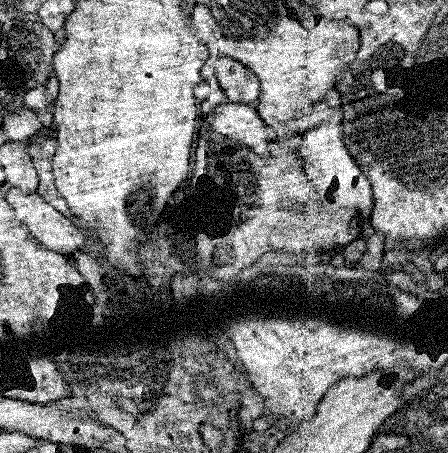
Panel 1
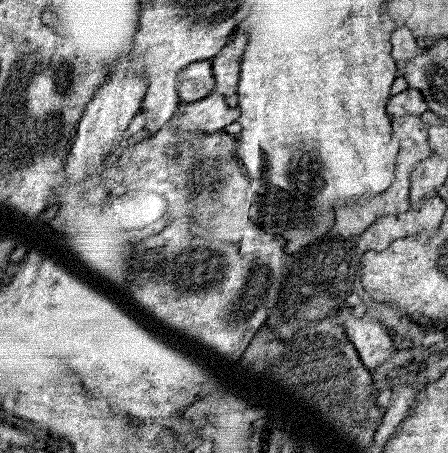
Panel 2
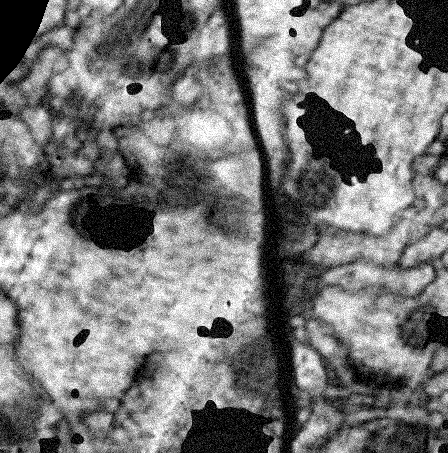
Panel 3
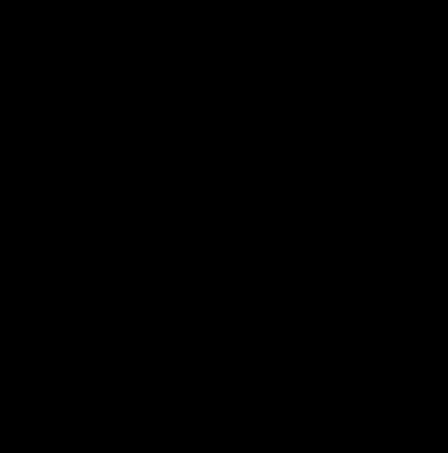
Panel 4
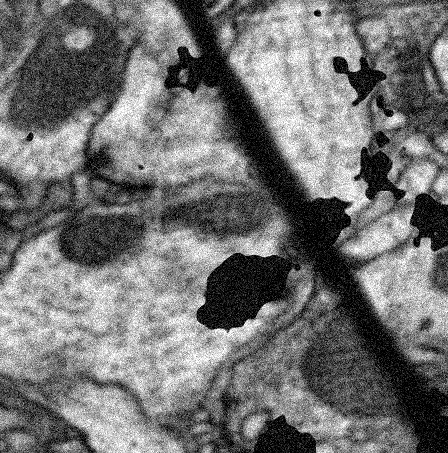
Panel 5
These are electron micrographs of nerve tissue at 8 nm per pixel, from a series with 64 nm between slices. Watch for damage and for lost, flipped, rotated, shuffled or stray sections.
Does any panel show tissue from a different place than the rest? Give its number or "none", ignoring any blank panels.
none

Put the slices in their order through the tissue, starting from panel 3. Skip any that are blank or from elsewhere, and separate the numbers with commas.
3, 2, 5, 1

